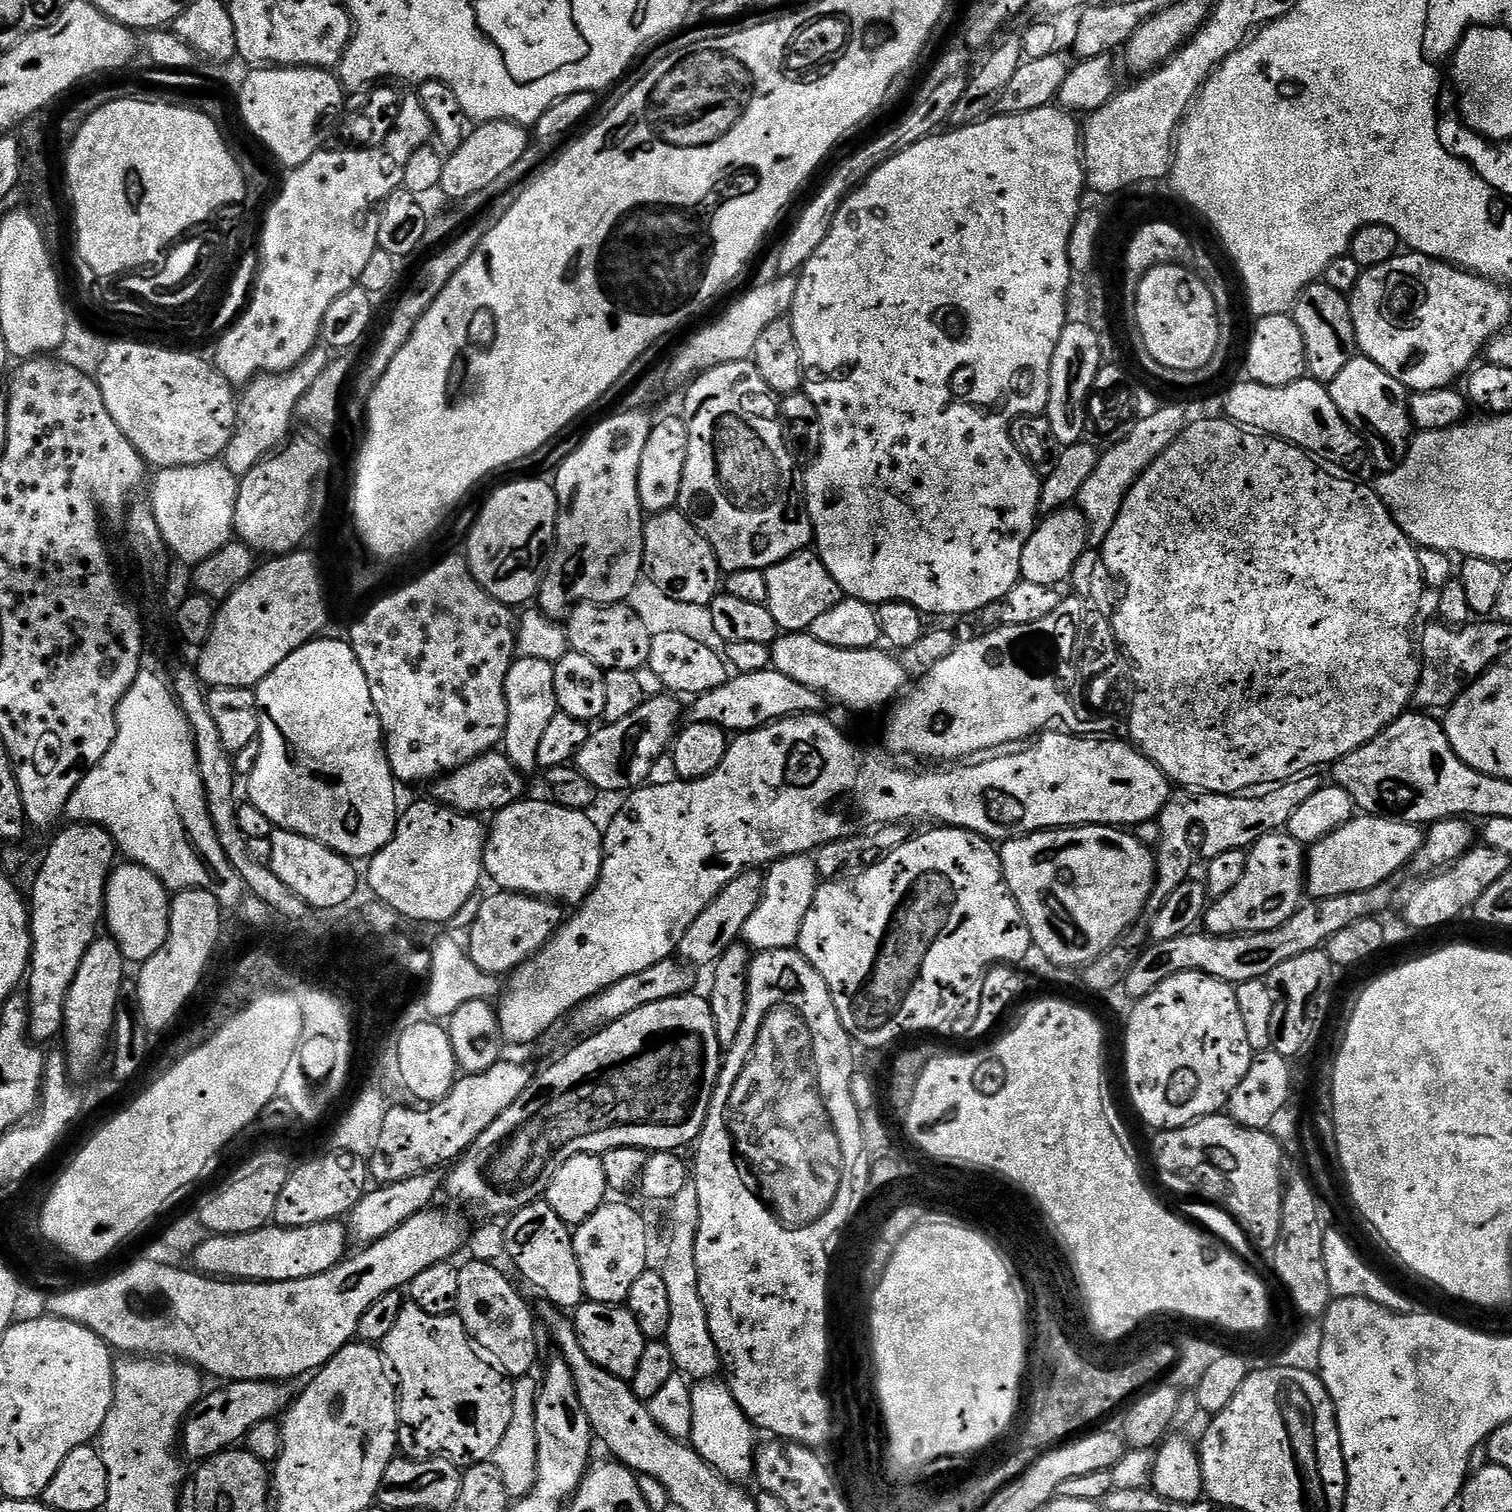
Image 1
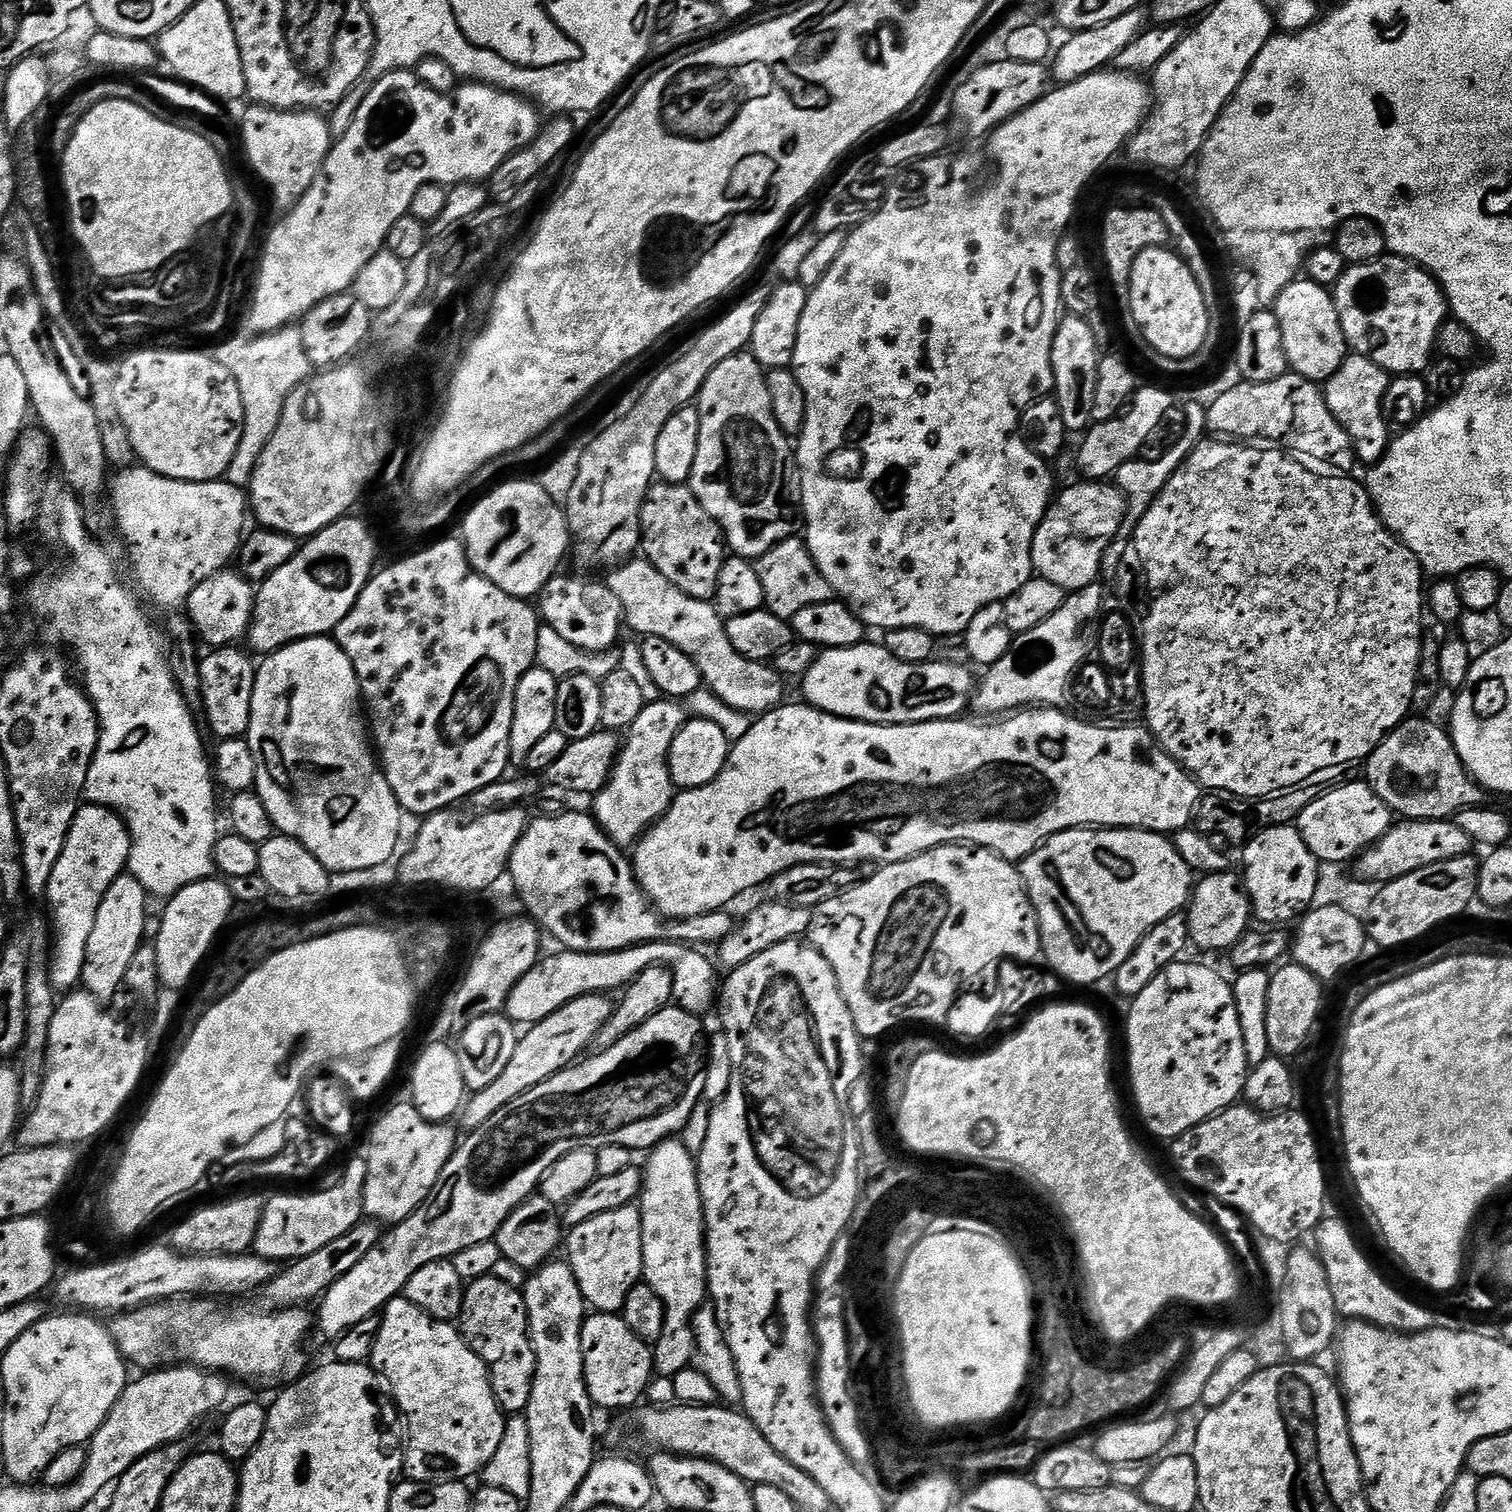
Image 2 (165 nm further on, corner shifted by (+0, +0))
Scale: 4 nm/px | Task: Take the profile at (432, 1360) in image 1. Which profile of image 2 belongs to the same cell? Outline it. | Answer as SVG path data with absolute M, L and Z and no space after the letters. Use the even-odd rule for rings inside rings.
M401 1294L384 1308L370 1363L390 1385L399 1411L406 1417L406 1424L408 1420L404 1457L407 1479L467 1481L475 1472L476 1475L483 1473L490 1458L494 1458L494 1450L498 1450L498 1442L502 1442L506 1413L496 1401L488 1365L471 1348L455 1323L435 1320Z

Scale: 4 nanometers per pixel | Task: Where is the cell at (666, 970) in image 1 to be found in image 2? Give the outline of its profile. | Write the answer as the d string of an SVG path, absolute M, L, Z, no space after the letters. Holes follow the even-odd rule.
M595 992L586 994L582 998L574 998L566 1002L550 1018L542 1018L542 1022L531 1025L528 1032L519 1037L516 1042L514 1055L510 1057L510 1062L502 1074L480 1092L475 1092L465 1103L461 1118L467 1131L472 1131L478 1126L484 1125L498 1112L506 1106L508 1102L514 1102L526 1090L534 1090L546 1078L558 1074L566 1067L569 1067L581 1059L593 1047L596 1036L606 1026L606 1022L612 1017L614 1000L611 995Z

